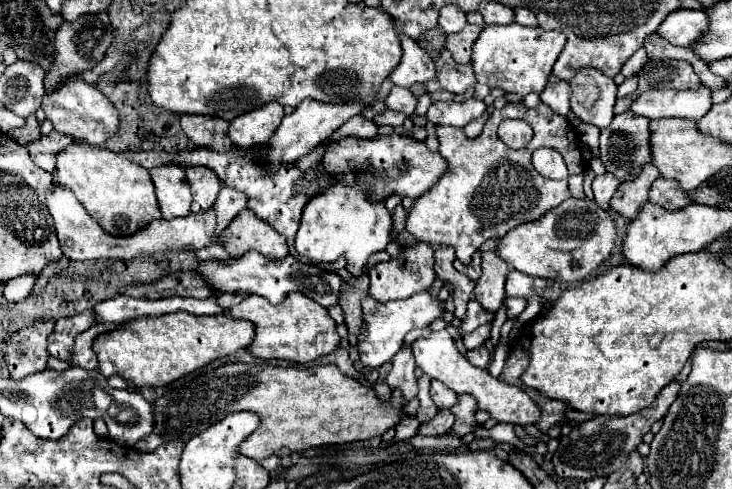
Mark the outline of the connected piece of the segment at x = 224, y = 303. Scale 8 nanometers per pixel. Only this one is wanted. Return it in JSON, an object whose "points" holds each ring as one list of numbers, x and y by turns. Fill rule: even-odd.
{"points":[[223,293,217,297,217,303,223,308,224,312,227,312,231,307,239,304,243,298,240,294]]}

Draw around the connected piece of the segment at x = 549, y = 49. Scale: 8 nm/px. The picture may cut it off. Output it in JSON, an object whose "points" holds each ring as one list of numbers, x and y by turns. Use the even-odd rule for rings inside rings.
{"points":[[516,22,512,24,492,24,486,26,480,38,474,42,472,66,476,80,486,84,488,88,502,88,504,92,512,92,518,96,526,96,530,92,542,92,556,58,560,56,566,44,566,36,562,32,544,32,540,28,526,28]]}

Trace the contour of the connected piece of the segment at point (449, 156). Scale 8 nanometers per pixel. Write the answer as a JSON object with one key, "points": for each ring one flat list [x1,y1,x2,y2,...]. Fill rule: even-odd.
{"points":[[508,102,504,108,494,110,482,134,474,140,464,136,462,128,436,126,440,140,438,152,450,162,448,172,440,182,414,200,408,212,406,230,418,240,436,246,452,246,462,264,470,264,472,254,492,236,504,236,508,230,540,218,544,212,556,208,570,196,568,180,550,180,538,176,532,168,532,152,548,146,558,150,568,166,570,176,584,172,580,142,566,116,556,114,546,104,528,110,522,104],[506,118,520,118,534,130,532,142,524,150,512,150,498,138,498,124]]}

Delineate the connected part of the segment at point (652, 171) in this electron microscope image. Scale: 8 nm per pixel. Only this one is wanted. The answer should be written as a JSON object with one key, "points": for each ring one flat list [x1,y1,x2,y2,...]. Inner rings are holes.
{"points":[[648,164,636,180,620,184,616,194,610,200,612,210,634,220,638,216,638,212,642,210,642,206,648,202,648,190,658,176,660,176,658,168,654,168,654,164]]}

